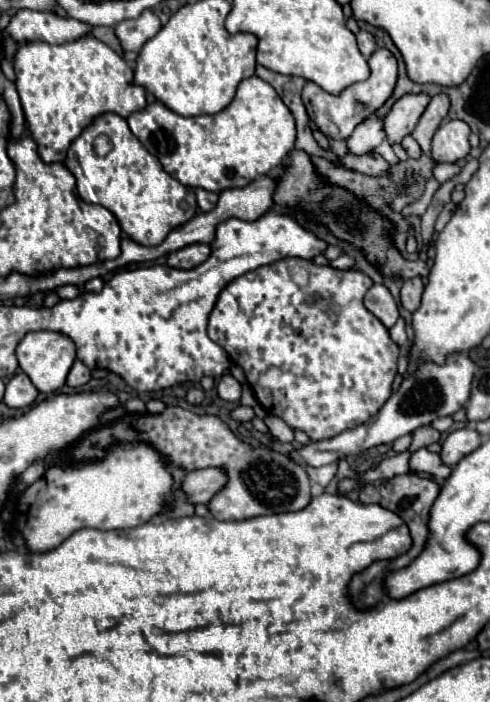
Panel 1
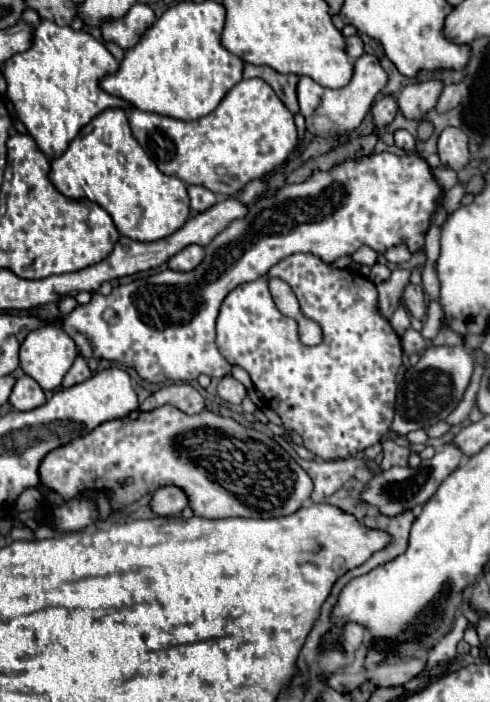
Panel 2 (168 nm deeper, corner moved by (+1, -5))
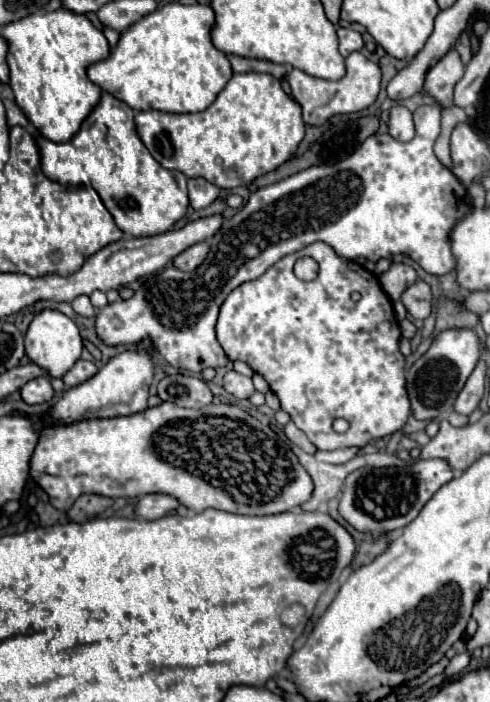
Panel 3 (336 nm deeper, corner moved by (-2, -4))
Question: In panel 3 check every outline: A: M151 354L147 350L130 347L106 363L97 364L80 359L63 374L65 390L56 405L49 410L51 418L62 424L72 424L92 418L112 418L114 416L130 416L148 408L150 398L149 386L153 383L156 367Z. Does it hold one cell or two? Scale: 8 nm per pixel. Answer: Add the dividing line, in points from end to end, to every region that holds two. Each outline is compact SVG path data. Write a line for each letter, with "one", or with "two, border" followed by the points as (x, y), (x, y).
A: two, border (99, 366), (90, 377), (65, 389)

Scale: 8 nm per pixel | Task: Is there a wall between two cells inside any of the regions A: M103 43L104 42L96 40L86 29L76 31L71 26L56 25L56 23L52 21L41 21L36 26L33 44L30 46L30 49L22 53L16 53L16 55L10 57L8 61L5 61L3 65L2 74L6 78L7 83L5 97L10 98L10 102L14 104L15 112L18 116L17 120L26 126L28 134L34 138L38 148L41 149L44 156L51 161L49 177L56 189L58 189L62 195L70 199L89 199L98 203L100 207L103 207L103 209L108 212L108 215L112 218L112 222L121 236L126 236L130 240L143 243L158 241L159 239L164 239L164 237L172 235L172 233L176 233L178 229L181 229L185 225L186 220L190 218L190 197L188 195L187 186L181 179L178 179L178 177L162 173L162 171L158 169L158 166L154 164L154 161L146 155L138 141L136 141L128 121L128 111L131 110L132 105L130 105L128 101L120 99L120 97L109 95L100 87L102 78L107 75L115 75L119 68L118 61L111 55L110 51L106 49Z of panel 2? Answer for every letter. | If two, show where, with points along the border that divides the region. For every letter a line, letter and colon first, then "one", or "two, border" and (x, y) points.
A: two, border (127, 111), (122, 108), (106, 108), (96, 114), (51, 162)

